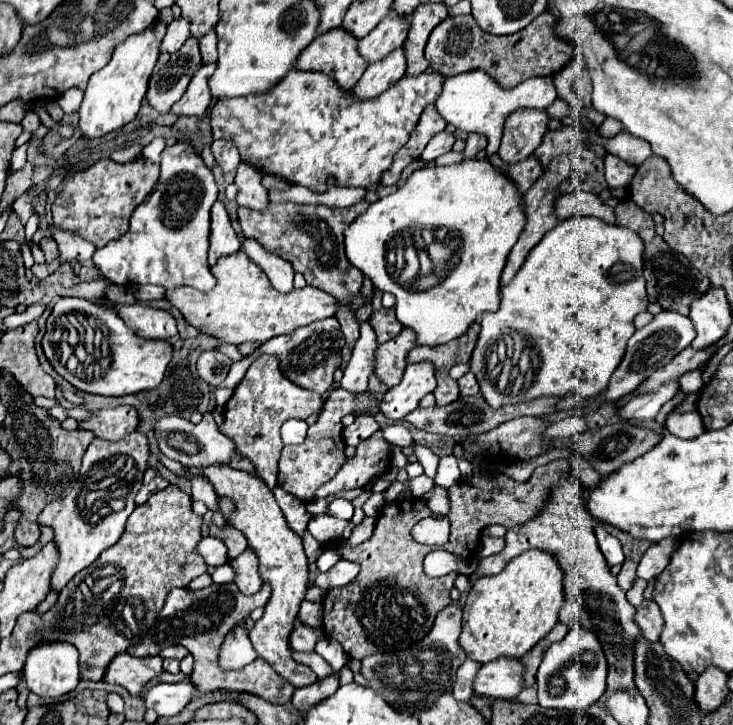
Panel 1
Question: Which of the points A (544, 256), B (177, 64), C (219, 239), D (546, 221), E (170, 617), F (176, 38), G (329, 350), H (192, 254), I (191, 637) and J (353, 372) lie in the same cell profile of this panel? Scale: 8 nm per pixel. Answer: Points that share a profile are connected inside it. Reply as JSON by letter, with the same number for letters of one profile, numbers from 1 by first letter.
{"A":1,"B":2,"C":3,"D":4,"E":5,"F":6,"G":7,"H":8,"I":5,"J":9}

